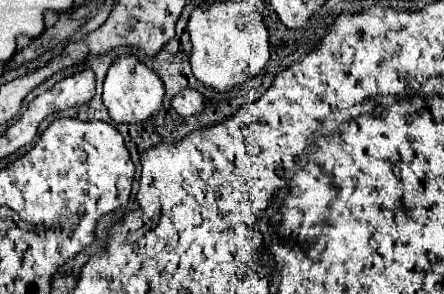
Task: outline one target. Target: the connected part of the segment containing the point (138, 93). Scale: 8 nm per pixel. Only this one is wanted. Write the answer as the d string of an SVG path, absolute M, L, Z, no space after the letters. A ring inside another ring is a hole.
M134 55L120 57L108 69L108 75L104 79L102 101L114 123L146 123L162 107L164 83L152 69L140 63Z

